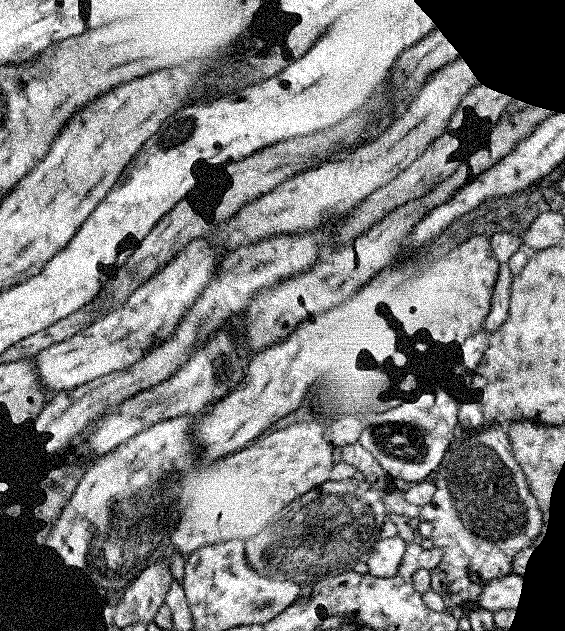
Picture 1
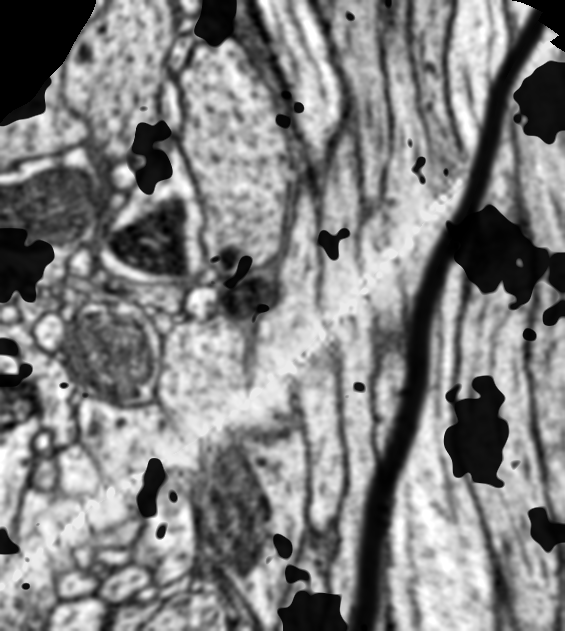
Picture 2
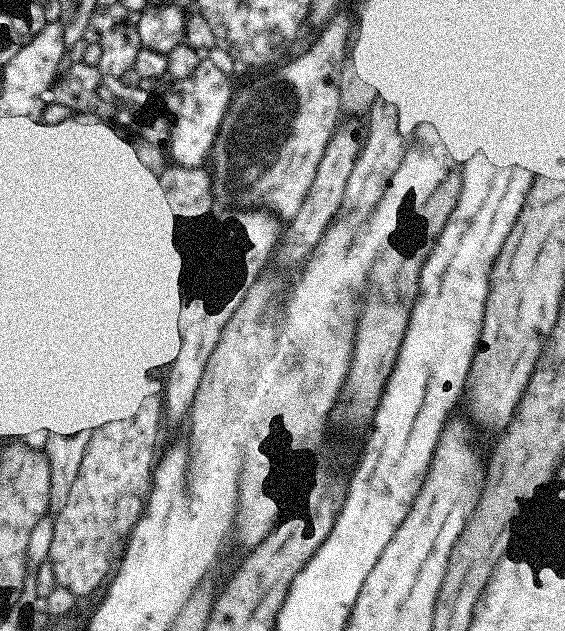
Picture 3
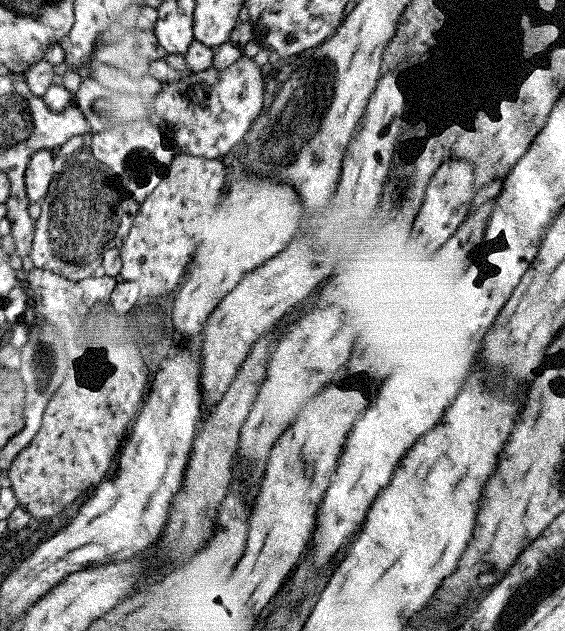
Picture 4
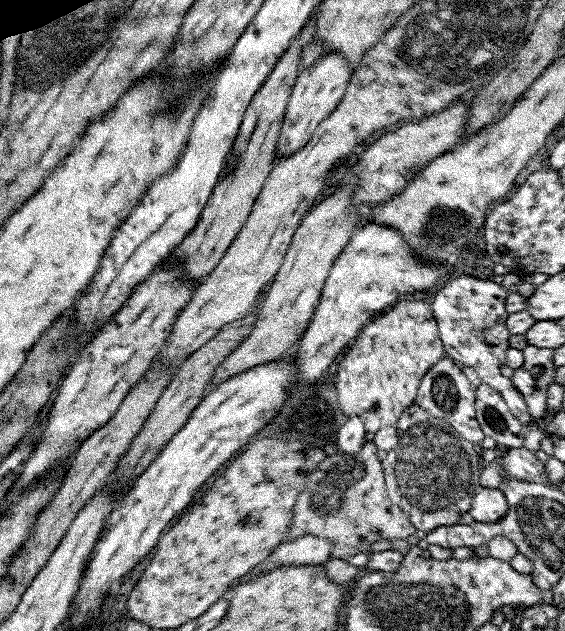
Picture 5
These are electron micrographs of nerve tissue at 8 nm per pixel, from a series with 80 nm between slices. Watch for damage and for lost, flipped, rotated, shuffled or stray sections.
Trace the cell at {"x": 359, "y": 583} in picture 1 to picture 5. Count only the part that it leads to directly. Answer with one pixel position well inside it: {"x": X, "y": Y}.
{"x": 547, "y": 525}

